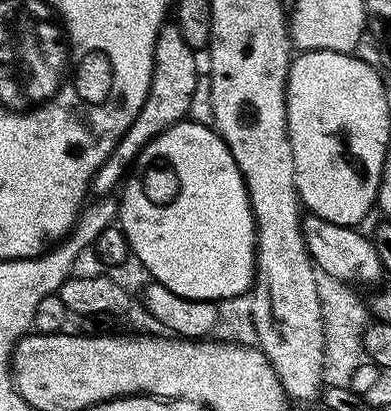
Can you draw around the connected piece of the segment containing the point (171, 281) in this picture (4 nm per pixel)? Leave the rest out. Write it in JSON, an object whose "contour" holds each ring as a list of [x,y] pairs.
{"contour":[[[190,122],[177,123],[142,150],[142,156],[134,164],[120,191],[120,228],[127,237],[131,256],[142,262],[143,269],[151,275],[149,278],[153,282],[164,285],[164,289],[172,289],[172,293],[176,293],[176,297],[221,304],[225,300],[241,299],[251,294],[254,286],[254,273],[258,266],[258,225],[254,222],[254,210],[250,204],[250,194],[246,188],[246,182],[228,145],[213,126],[205,127],[202,123]]]}

